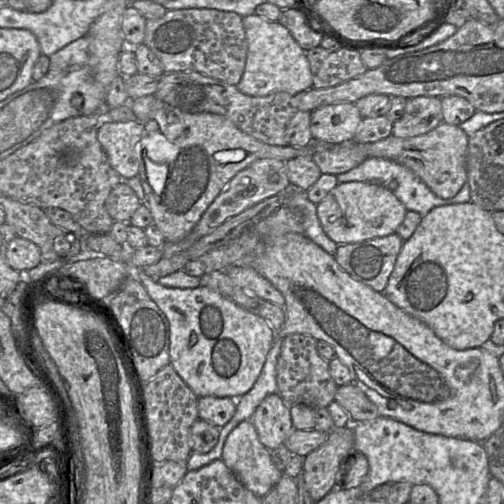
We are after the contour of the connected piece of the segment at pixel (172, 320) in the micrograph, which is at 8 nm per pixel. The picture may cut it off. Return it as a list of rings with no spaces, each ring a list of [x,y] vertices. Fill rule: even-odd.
[[[108,233],[86,234],[84,248],[90,254],[124,262],[130,275],[135,275],[143,284],[169,321],[170,364],[196,396],[238,399],[253,387],[277,335],[268,321],[208,287],[171,288],[159,284],[142,268],[134,268],[128,261],[128,247],[116,242]]]

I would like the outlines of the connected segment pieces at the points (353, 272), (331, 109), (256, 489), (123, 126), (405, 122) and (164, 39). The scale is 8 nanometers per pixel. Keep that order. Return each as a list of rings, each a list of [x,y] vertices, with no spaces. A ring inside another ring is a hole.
[[[397,234],[338,245],[335,258],[351,277],[384,292],[404,240]]]
[[[334,103],[311,112],[310,131],[314,141],[354,142],[363,117],[354,103]]]
[[[251,420],[240,422],[230,432],[225,441],[221,459],[240,482],[259,498],[265,496],[283,475],[283,472],[273,463],[270,450],[260,442]]]
[[[103,119],[98,125],[97,139],[110,165],[123,180],[138,175],[144,125],[137,120],[122,122],[108,119]]]
[[[418,96],[407,101],[404,114],[394,122],[392,135],[410,138],[435,129],[443,119],[440,97]]]
[[[217,9],[168,10],[162,18],[146,21],[144,43],[160,60],[164,73],[193,70],[227,84],[237,85],[244,73],[248,56],[248,45],[242,19],[243,17],[235,12]]]

